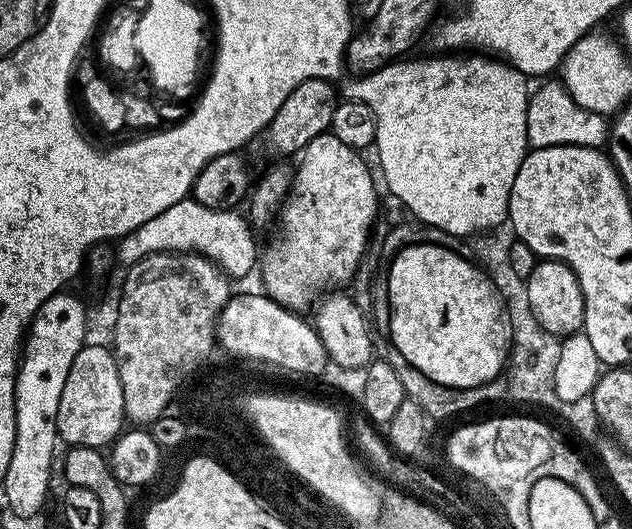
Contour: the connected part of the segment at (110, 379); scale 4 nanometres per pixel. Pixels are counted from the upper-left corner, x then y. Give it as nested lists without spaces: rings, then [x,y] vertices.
[[[88,343],[73,360],[57,407],[56,430],[64,445],[76,448],[89,446],[106,449],[125,428],[123,407],[125,394],[121,394],[121,378],[117,374],[115,353],[110,347]]]

